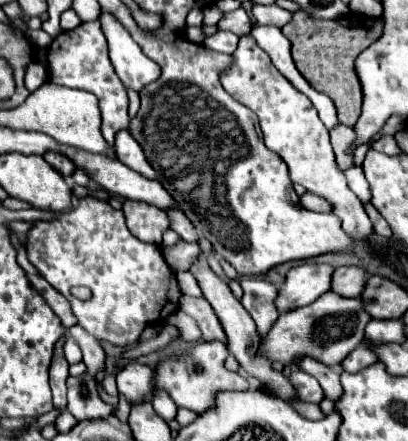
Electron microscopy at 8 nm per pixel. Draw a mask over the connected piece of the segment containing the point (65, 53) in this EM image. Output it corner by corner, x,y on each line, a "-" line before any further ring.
100,21
80,23
76,29
62,31
58,37
54,37
54,41
48,47
48,69
50,69
48,77
52,83
90,91
98,97
98,107
102,113
102,135
112,145
114,135
130,125
128,95
126,87
122,85
122,81
118,81
118,75
114,73
114,67
108,59
108,45

